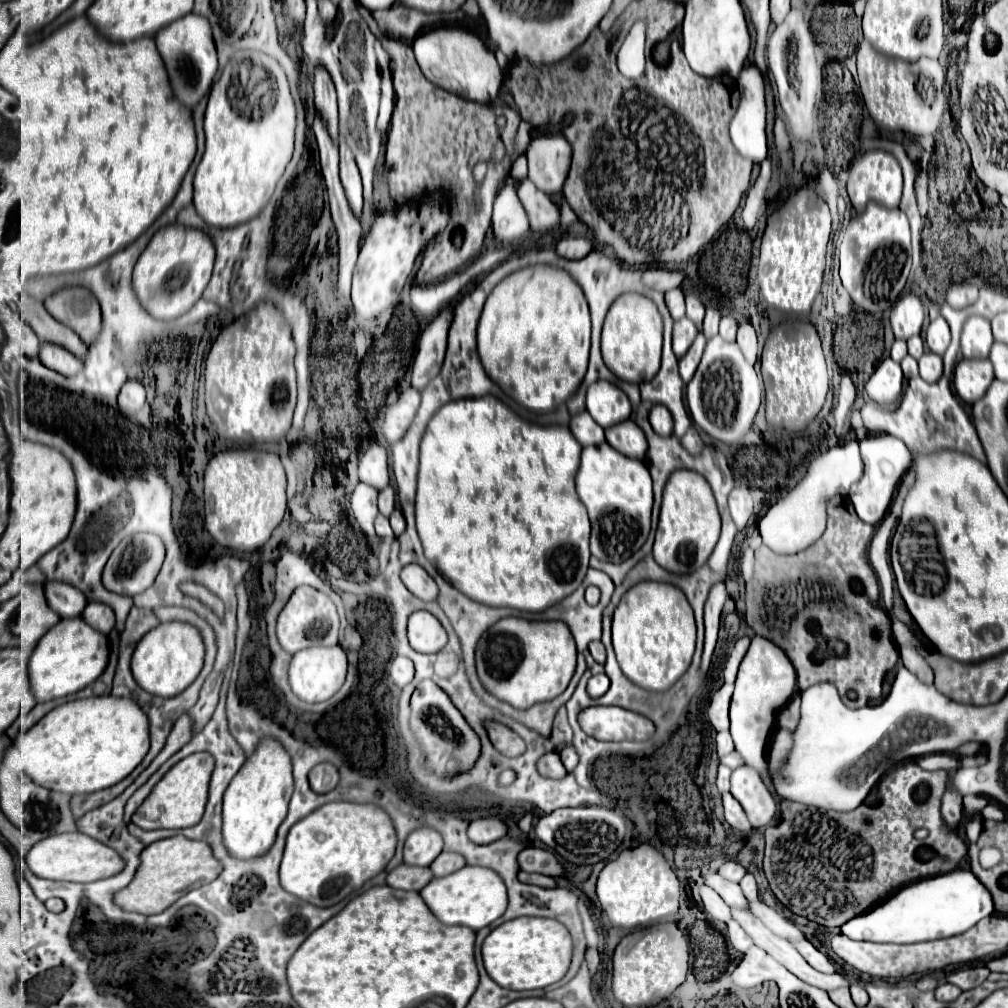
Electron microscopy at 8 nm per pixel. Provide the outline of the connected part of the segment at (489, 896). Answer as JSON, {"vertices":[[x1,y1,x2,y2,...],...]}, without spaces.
{"vertices":[[464,865,456,873,450,873,446,877,432,879,420,895,424,897,430,911,444,923,444,925,466,925,474,931,494,923,498,917,506,911,506,885,502,877,488,869,478,865]]}

